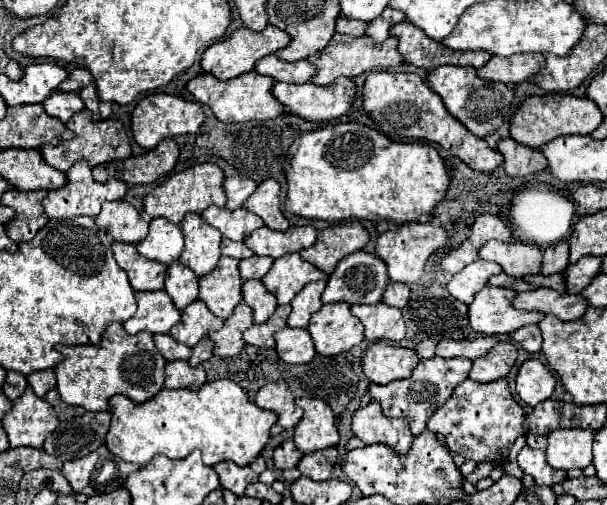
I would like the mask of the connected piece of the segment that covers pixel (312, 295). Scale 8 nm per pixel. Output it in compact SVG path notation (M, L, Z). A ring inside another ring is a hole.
M315 281L309 283L301 289L301 293L291 301L291 315L287 319L289 327L307 327L309 319L313 313L317 313L321 309L321 293L325 289L325 281Z

